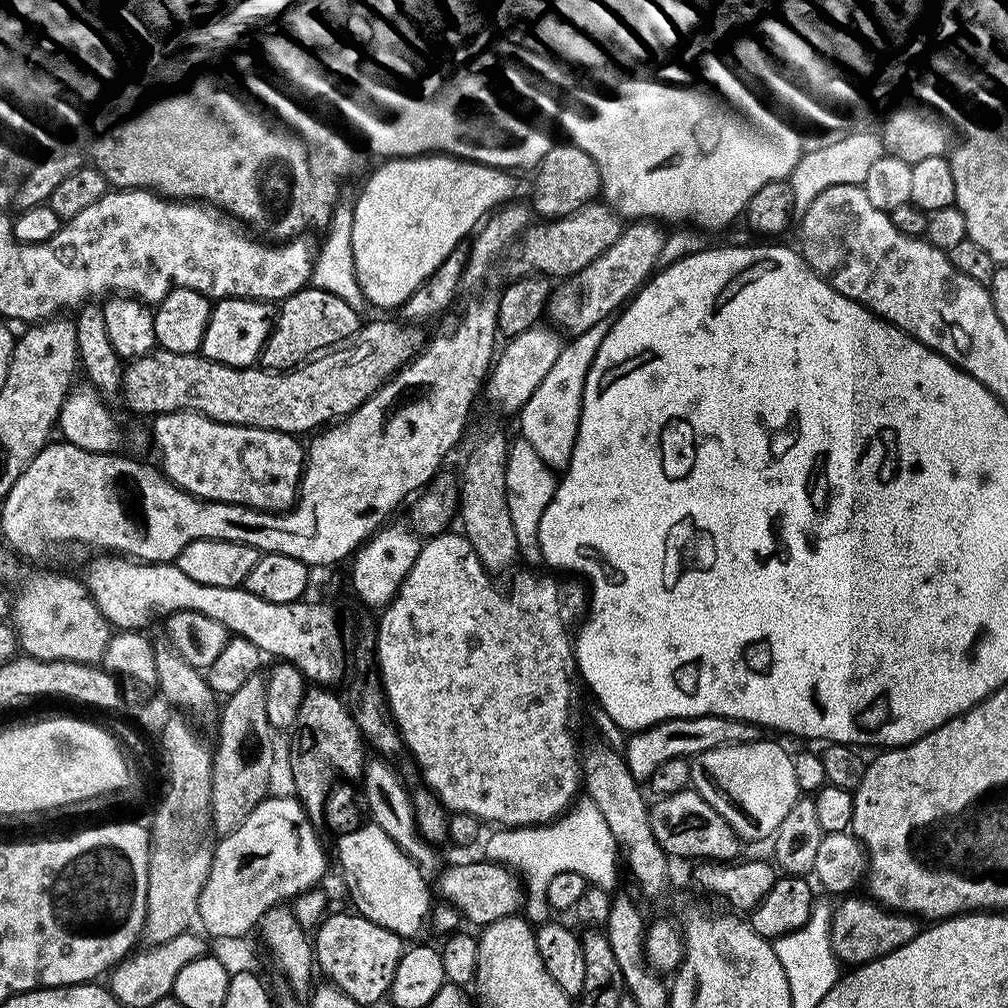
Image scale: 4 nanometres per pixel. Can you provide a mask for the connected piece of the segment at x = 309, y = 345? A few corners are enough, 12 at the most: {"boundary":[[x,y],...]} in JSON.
{"boundary":[[305,286],[279,305],[259,367],[286,372],[352,339],[361,313]]}

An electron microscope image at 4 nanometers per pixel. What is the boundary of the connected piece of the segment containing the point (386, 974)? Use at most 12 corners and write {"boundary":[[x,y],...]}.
{"boundary":[[348,912],[315,929],[315,967],[362,1006],[391,993],[406,944]]}

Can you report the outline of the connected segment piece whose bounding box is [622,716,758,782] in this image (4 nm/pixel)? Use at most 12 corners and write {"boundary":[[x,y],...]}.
{"boundary":[[679,716],[631,733],[622,755],[645,782],[671,760],[757,739],[757,725]]}

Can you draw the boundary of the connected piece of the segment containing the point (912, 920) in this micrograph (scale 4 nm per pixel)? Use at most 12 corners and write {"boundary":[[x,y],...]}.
{"boundary":[[845,895],[832,908],[832,948],[868,964],[916,937],[917,917]]}

